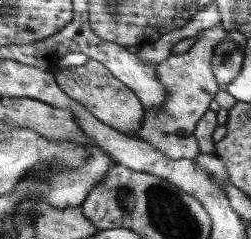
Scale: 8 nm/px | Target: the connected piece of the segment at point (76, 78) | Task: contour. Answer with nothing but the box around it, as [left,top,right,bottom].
[55,59,144,137]

